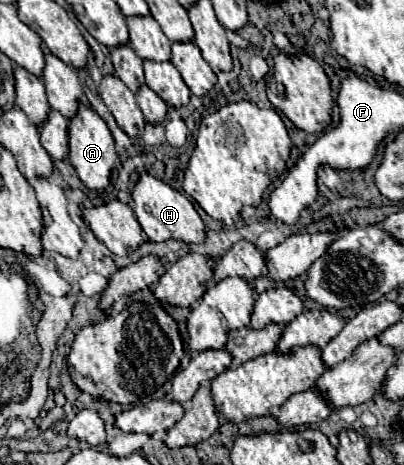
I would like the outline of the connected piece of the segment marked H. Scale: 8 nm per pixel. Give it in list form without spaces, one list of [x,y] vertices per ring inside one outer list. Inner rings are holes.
[[[142,175],[136,189],[132,191],[132,199],[134,199],[134,213],[138,223],[142,225],[144,233],[148,235],[150,241],[154,243],[162,243],[162,241],[184,241],[186,245],[198,245],[204,243],[206,239],[206,231],[204,231],[204,223],[198,215],[198,211],[194,209],[194,205],[182,195],[178,193],[174,187],[166,185],[164,181],[152,177],[152,175]]]

